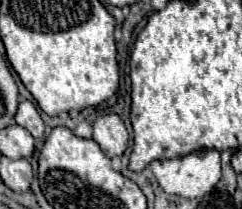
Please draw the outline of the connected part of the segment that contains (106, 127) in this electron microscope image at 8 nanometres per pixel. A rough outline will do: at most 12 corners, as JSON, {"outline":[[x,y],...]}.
{"outline":[[116,113],[94,121],[94,141],[108,157],[128,147],[128,131]]}

